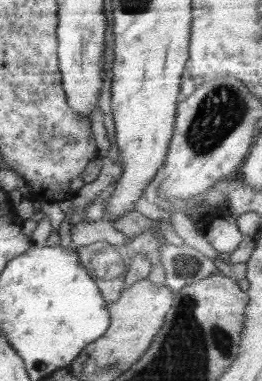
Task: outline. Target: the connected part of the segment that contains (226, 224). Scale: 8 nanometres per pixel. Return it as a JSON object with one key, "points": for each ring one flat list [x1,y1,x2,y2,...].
{"points":[[232,214,214,217,214,220,206,227,204,237,224,256,234,252,244,238]]}

